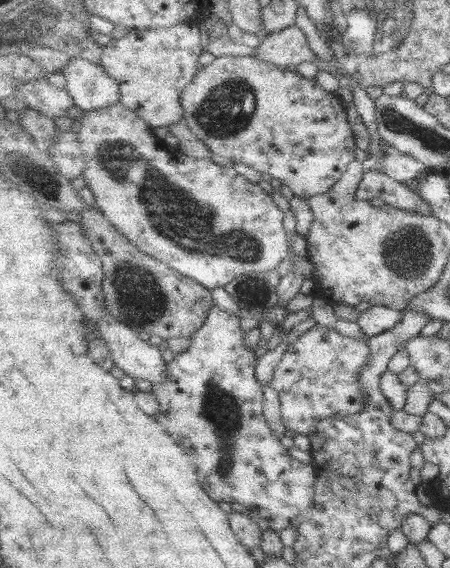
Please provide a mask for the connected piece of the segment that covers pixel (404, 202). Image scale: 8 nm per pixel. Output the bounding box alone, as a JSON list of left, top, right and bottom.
[356,169,433,215]

